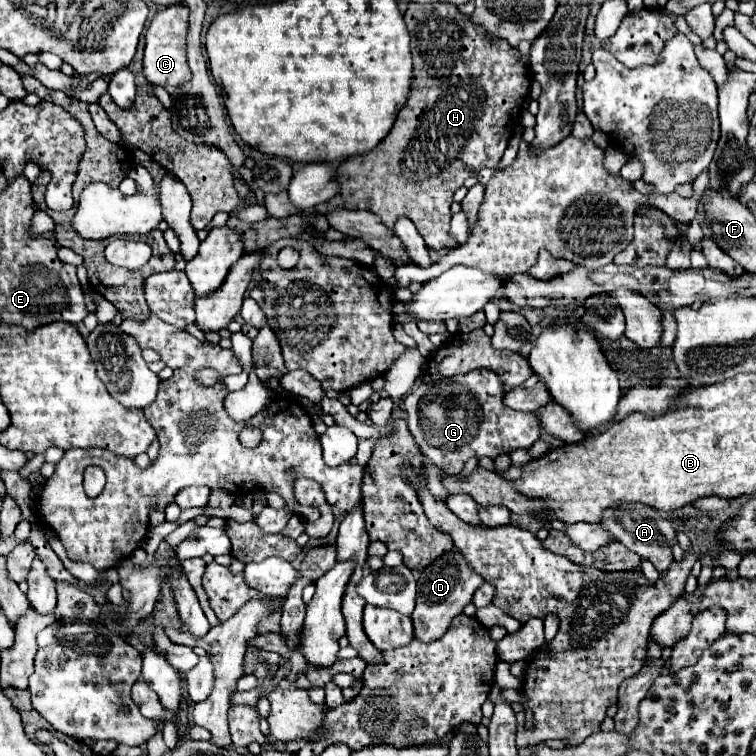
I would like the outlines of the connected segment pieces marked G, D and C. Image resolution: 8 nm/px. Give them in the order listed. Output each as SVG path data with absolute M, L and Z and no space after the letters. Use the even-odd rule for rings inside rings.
M468 372L468 374L460 374L448 380L436 382L434 386L436 388L432 388L432 384L418 384L418 388L402 400L402 410L408 414L406 424L422 456L434 462L448 476L458 476L470 458L488 456L494 460L500 454L506 454L518 448L530 448L540 438L540 424L532 412L516 412L502 404L500 396L504 396L504 386L500 384L494 372ZM428 392L436 392L436 398L426 400Z
M452 548L444 552L440 558L436 558L432 564L428 564L420 578L418 578L418 594L416 594L416 608L412 612L414 622L414 636L422 642L438 640L452 622L454 616L462 614L464 606L472 602L474 592L484 584L486 580L470 568L466 558L458 548Z
M182 4L168 6L158 12L146 30L146 52L144 52L144 76L152 86L164 86L174 94L180 84L188 82L190 68L186 62L186 34L188 34L188 8Z

